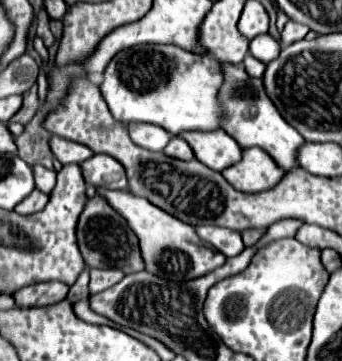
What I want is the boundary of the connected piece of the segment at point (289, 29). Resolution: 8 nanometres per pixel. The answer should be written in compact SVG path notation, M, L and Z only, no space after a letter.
M289 20L289 22L285 24L283 32L281 32L281 44L283 44L283 46L289 46L289 44L293 44L293 42L297 42L297 40L303 40L307 32L309 32L307 26Z

